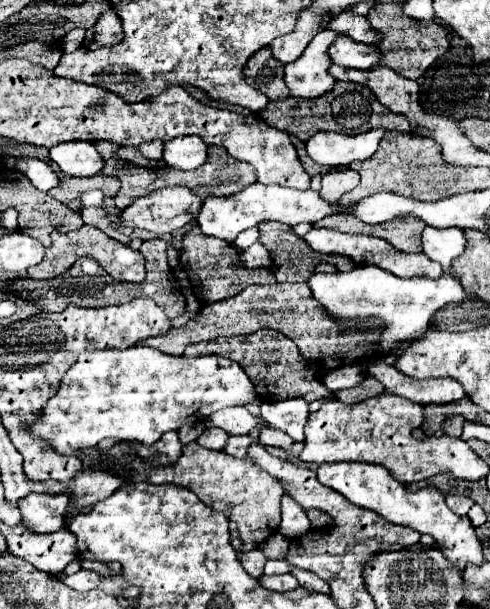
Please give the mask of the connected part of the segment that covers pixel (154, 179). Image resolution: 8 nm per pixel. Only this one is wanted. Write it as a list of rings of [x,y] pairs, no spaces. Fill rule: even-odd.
[[[128,166],[128,168],[122,168],[122,170],[114,170],[110,174],[114,174],[122,182],[122,188],[118,190],[118,194],[114,198],[116,206],[120,210],[124,210],[126,206],[130,206],[136,196],[146,196],[152,190],[164,186],[164,182],[160,178],[160,172],[146,170],[146,168]]]

